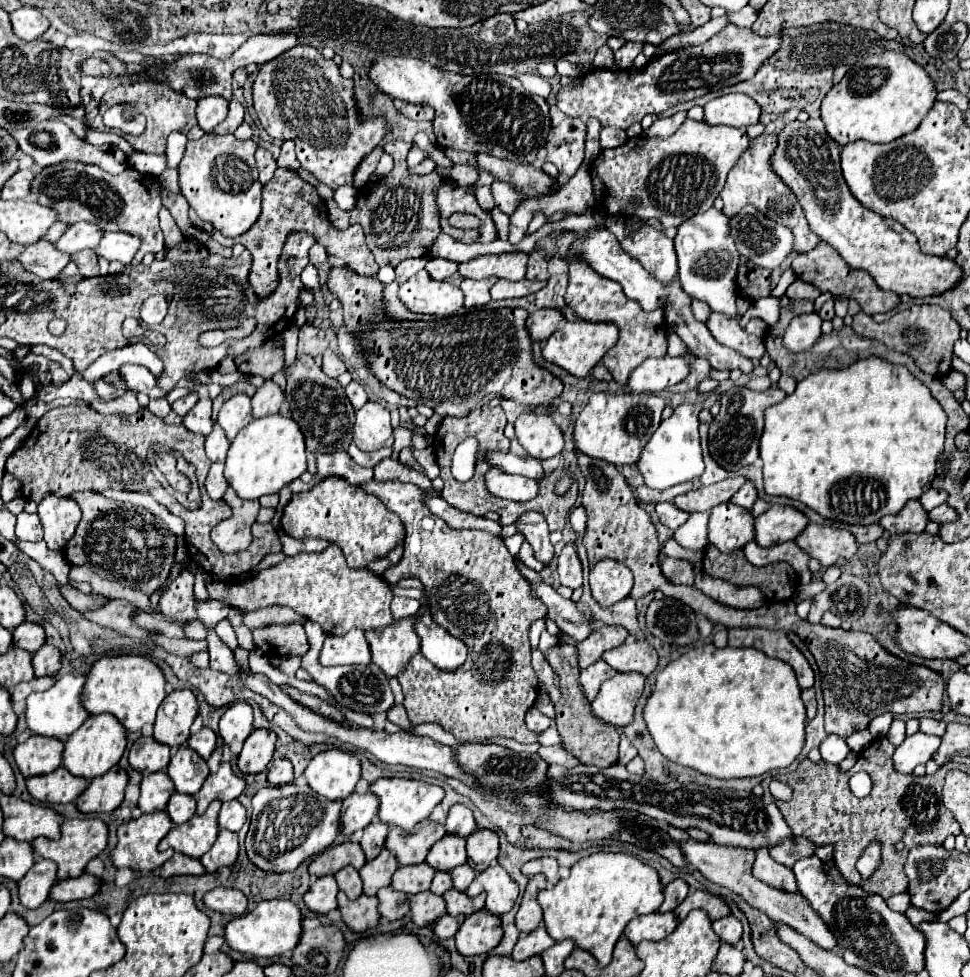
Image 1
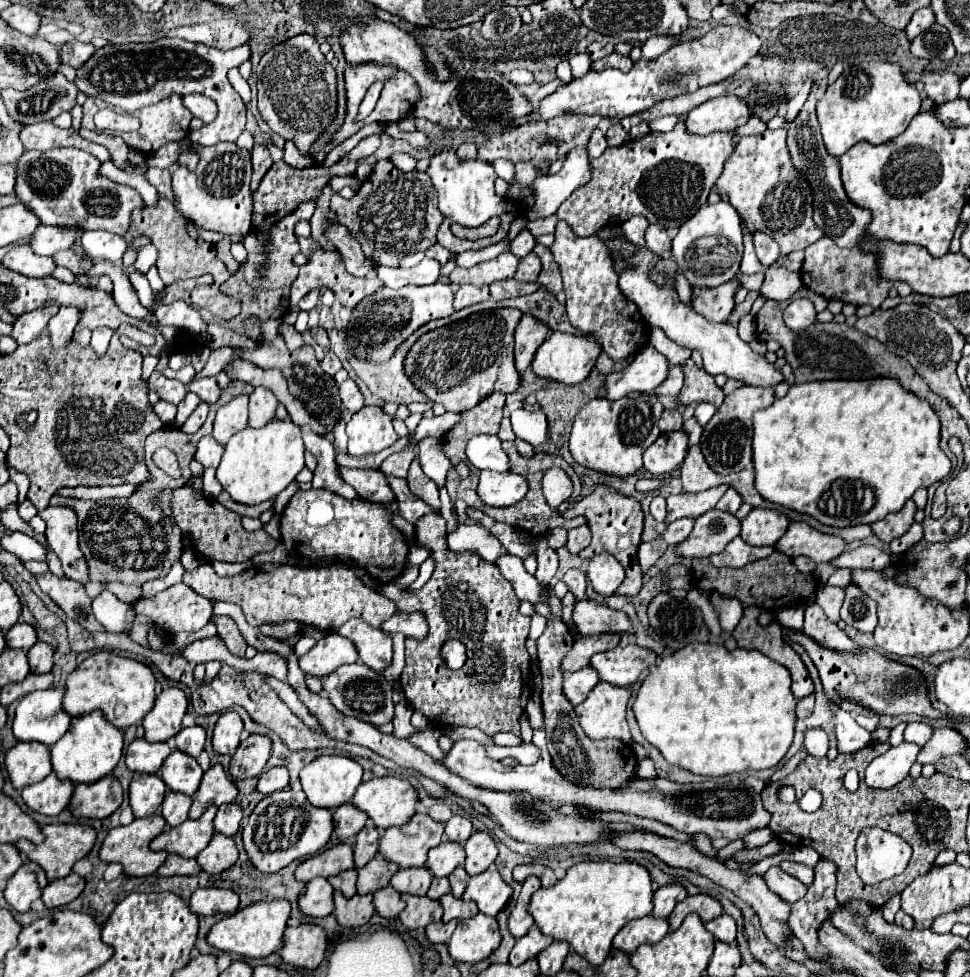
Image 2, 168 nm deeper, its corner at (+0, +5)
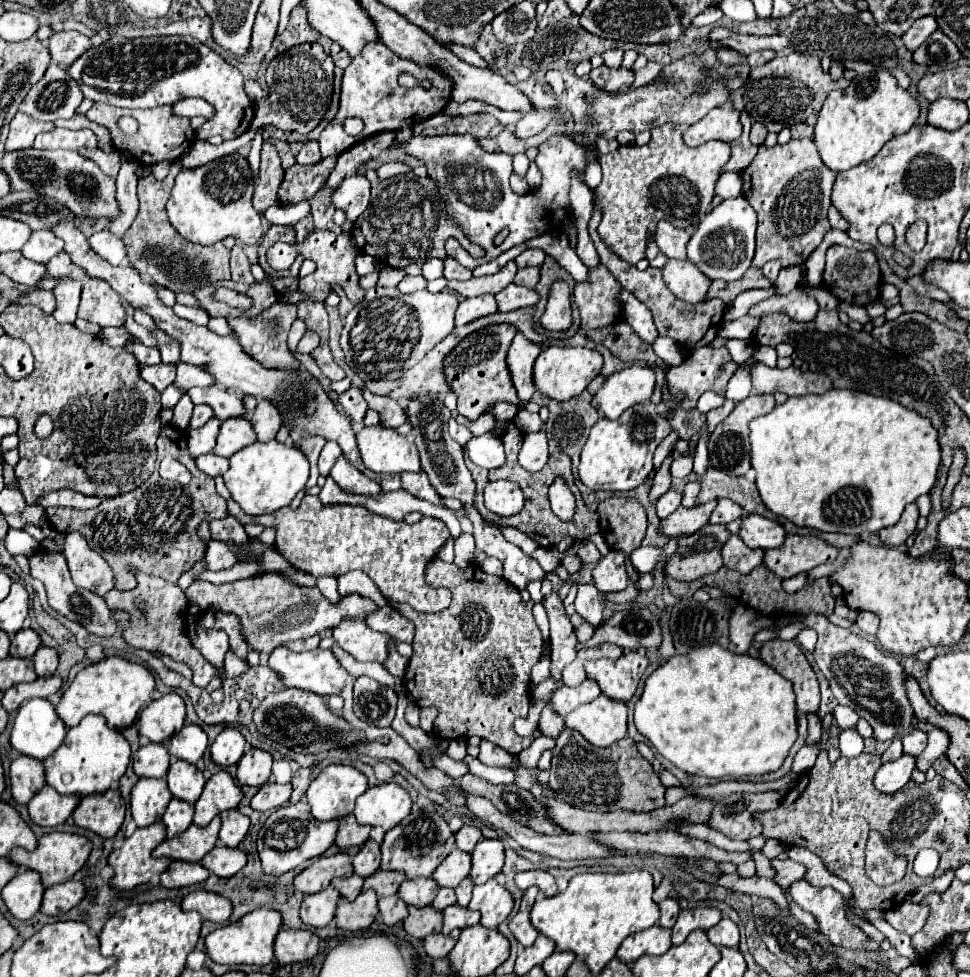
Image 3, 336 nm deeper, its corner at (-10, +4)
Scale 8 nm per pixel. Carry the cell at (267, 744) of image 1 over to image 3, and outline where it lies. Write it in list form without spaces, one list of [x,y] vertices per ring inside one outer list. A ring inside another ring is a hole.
[[[251,748],[237,764],[237,780],[249,786],[263,786],[271,776],[273,756],[265,750]]]

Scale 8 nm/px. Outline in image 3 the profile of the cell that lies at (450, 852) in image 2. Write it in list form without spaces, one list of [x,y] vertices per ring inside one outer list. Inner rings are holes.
[[[453,850],[433,872],[433,878],[439,886],[455,888],[461,880],[465,880],[471,872],[471,856],[463,850]]]

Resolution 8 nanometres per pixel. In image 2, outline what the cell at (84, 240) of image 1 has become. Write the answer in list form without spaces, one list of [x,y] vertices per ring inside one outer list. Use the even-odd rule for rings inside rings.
[[[39,225],[31,235],[31,249],[35,255],[55,255],[61,249],[71,249],[77,241],[77,227],[59,229],[51,225]]]

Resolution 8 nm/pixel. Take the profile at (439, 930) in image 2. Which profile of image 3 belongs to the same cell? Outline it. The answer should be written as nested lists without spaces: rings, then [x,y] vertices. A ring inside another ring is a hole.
[[[453,930],[451,934],[431,934],[431,936],[427,936],[423,942],[425,942],[425,952],[431,956],[431,958],[443,958],[443,956],[447,956],[451,950],[453,950],[453,946],[455,946],[455,942],[459,940],[459,930]]]

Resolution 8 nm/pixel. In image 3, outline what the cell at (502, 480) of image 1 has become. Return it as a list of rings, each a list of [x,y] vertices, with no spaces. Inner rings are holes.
[[[495,480],[485,486],[485,506],[499,516],[513,516],[525,504],[523,490],[515,482]]]

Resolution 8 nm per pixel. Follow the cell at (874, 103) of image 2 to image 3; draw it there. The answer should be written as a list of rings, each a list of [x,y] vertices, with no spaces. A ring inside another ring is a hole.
[[[887,70],[859,74],[847,88],[831,92],[819,112],[815,124],[819,156],[833,172],[849,170],[871,160],[887,140],[911,130],[919,118],[919,110],[919,102],[903,90]]]

